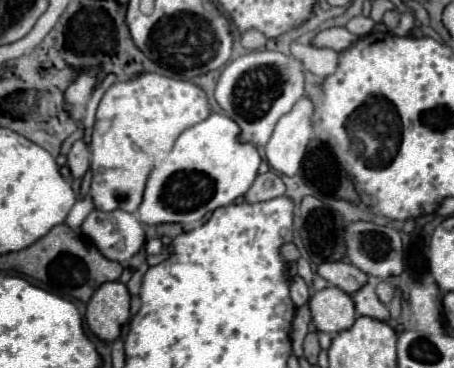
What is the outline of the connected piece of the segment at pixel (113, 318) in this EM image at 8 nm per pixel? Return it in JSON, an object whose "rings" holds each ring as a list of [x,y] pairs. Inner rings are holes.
{"rings":[[[108,281],[108,283],[102,283],[92,299],[88,301],[88,307],[86,307],[86,323],[88,327],[104,341],[114,341],[120,331],[122,331],[122,325],[130,319],[130,293],[128,293],[128,287],[120,281]]]}

